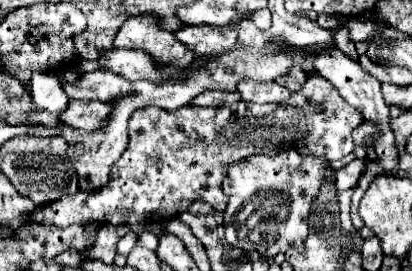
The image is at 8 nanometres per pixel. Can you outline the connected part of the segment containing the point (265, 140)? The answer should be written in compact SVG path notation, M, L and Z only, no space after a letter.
M314 74L310 76L304 86L286 100L286 104L248 104L238 102L234 106L222 106L222 108L196 108L186 106L178 108L176 112L166 112L156 106L142 108L132 114L128 122L128 134L130 142L124 154L112 164L110 168L110 180L106 186L102 186L98 192L82 192L62 196L60 200L48 202L46 206L40 206L38 212L30 212L30 224L44 224L44 226L58 226L66 228L72 224L84 224L84 222L106 222L106 224L138 224L138 222L156 222L158 220L170 220L186 212L188 204L192 200L206 200L210 204L216 204L218 192L220 192L220 180L224 170L238 160L244 160L246 156L254 154L278 154L290 148L296 148L302 154L310 156L324 156L328 160L340 160L346 154L354 150L352 142L352 130L362 124L362 114L352 108L348 102L342 100L338 90L322 76Z

